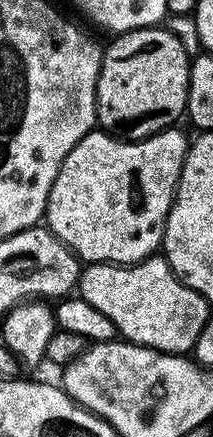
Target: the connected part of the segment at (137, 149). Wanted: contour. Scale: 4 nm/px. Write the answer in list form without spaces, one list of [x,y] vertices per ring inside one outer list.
[[[173,126],[157,135],[149,136],[147,140],[135,142],[118,140],[103,130],[94,131],[82,138],[82,142],[74,146],[70,158],[66,158],[62,174],[58,174],[58,182],[54,182],[54,190],[50,190],[46,227],[88,266],[127,266],[153,259],[164,247],[166,226],[188,157],[190,140],[180,130]]]

